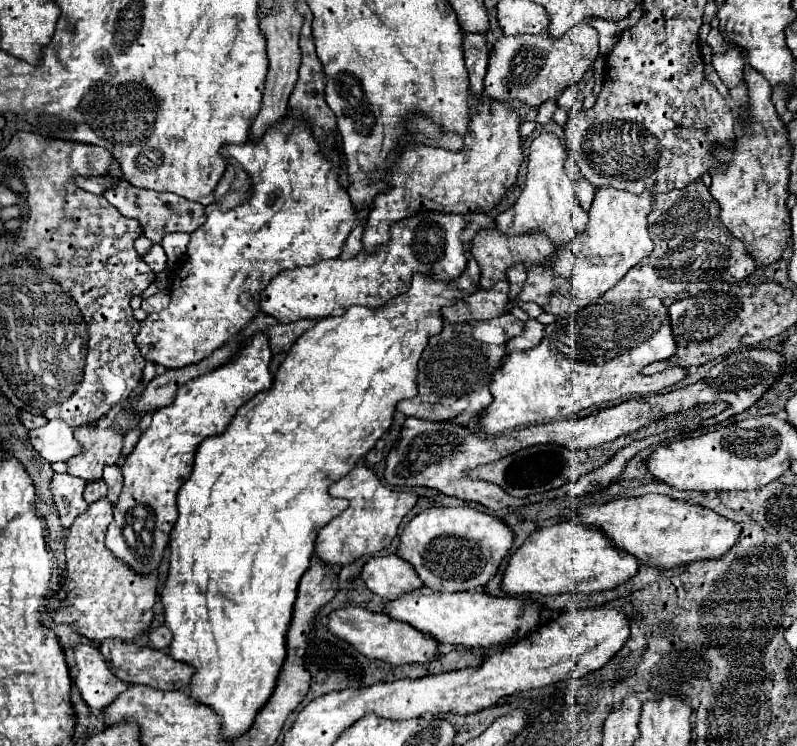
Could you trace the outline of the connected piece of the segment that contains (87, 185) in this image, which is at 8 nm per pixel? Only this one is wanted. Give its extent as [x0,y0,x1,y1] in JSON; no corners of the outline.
[74,175,114,195]

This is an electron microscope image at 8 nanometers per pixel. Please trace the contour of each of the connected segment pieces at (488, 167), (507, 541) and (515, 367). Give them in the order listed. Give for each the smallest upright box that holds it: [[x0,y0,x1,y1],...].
[[362,97,522,253],[398,507,514,591],[478,299,686,435]]

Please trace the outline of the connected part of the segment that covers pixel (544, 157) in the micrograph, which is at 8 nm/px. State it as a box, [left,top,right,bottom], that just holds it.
[496,133,588,247]

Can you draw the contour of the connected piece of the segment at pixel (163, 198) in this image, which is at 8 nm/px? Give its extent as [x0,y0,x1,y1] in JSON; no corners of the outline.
[104,179,206,243]

